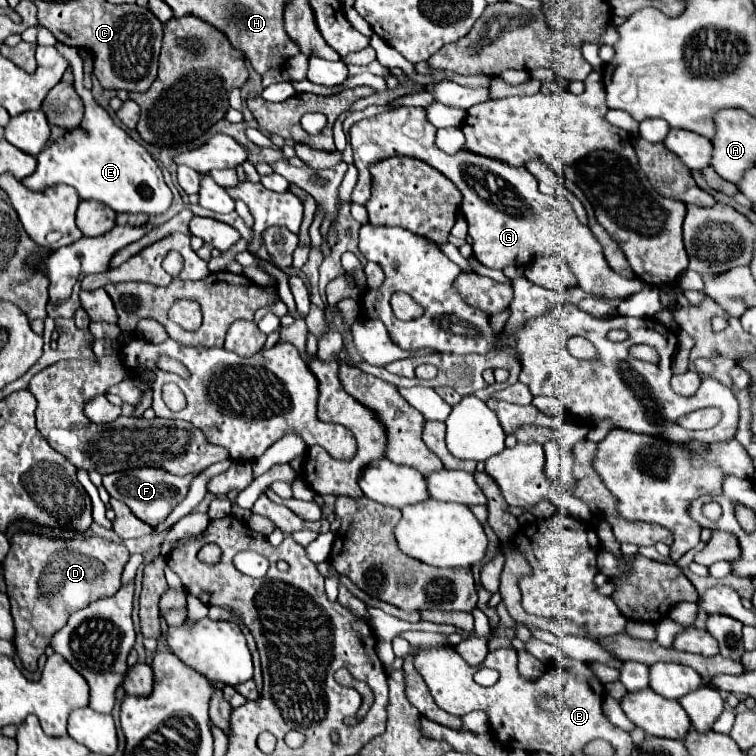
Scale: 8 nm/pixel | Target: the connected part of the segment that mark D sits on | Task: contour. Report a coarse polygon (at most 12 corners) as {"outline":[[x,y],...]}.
{"outline":[[13,535],[3,559],[29,671],[73,611],[121,587],[111,541]]}

